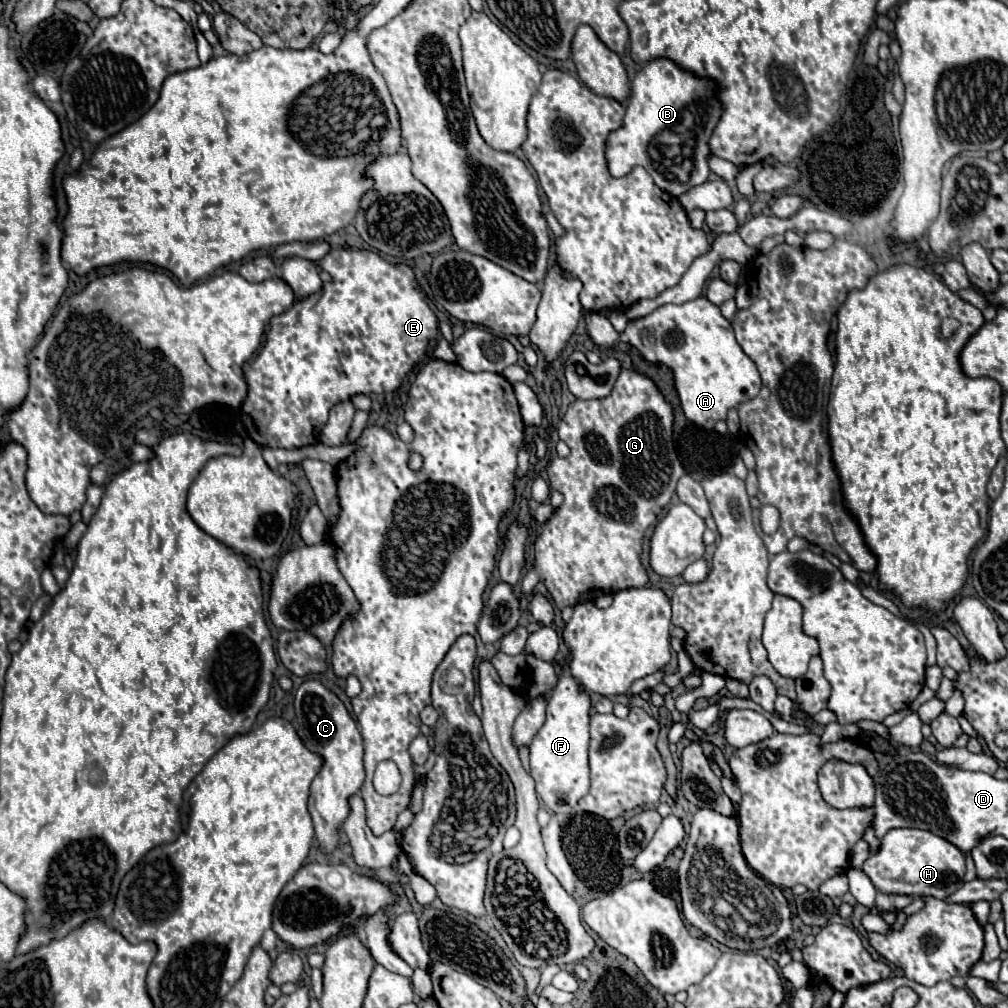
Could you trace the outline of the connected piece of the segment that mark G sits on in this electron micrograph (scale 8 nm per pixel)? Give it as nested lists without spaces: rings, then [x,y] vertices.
[[[624,369],[608,397],[592,401],[578,399],[568,407],[558,425],[558,435],[570,447],[570,455],[566,459],[554,459],[548,467],[550,487],[564,495],[564,503],[542,525],[542,533],[534,543],[535,565],[522,579],[524,594],[532,592],[537,582],[544,581],[554,605],[564,609],[594,601],[600,595],[644,587],[650,581],[640,559],[644,533],[670,503],[676,483],[684,475],[684,467],[672,441],[672,425],[672,405],[660,393],[658,385],[636,369]]]

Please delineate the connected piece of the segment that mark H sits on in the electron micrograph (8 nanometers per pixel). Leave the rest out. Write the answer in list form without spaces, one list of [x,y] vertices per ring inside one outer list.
[[[890,829],[882,837],[882,845],[878,853],[872,853],[866,863],[862,865],[862,871],[872,879],[872,883],[882,893],[906,893],[906,895],[932,895],[938,899],[946,899],[946,895],[954,893],[966,873],[964,853],[958,851],[952,843],[946,839],[922,831],[922,829]]]

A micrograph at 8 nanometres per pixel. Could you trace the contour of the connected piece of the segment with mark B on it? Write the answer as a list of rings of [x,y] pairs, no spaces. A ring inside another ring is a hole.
[[[654,59],[646,63],[630,85],[622,127],[614,129],[606,139],[610,175],[622,177],[634,167],[644,167],[654,183],[674,197],[702,185],[710,175],[706,165],[710,155],[708,139],[720,119],[720,113],[722,105],[716,101],[716,85],[712,81],[698,79],[668,59]]]

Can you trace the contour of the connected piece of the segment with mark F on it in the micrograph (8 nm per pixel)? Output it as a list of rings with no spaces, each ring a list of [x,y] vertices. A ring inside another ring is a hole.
[[[564,673],[550,693],[546,723],[530,743],[530,775],[536,781],[540,799],[556,815],[568,815],[580,797],[588,793],[590,771],[588,771],[588,721],[590,721],[590,695],[578,687],[578,681]]]

